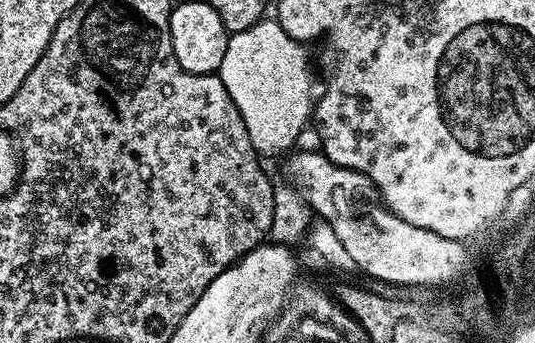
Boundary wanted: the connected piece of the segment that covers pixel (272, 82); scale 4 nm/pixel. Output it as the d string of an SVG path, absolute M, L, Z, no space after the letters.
M269 18L228 37L217 73L241 112L250 142L262 157L275 156L293 145L312 119L315 93L306 50L278 21Z

